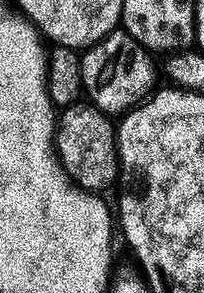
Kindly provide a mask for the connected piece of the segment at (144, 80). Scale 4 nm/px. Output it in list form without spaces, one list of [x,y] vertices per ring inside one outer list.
[[[117,27],[102,41],[84,50],[80,56],[82,83],[88,100],[106,115],[115,117],[134,108],[154,88],[155,71],[152,57],[139,42],[132,39],[126,30]]]

